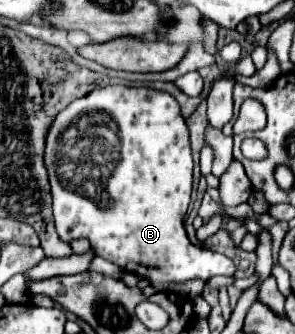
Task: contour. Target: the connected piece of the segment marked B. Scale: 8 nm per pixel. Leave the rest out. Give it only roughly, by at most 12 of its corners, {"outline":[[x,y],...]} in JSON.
{"outline":[[96,87],[44,161],[56,231],[158,289],[234,275],[196,247],[170,93]]}

